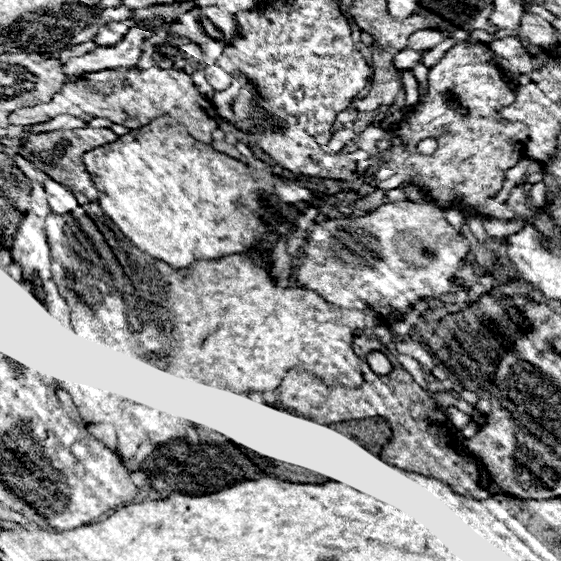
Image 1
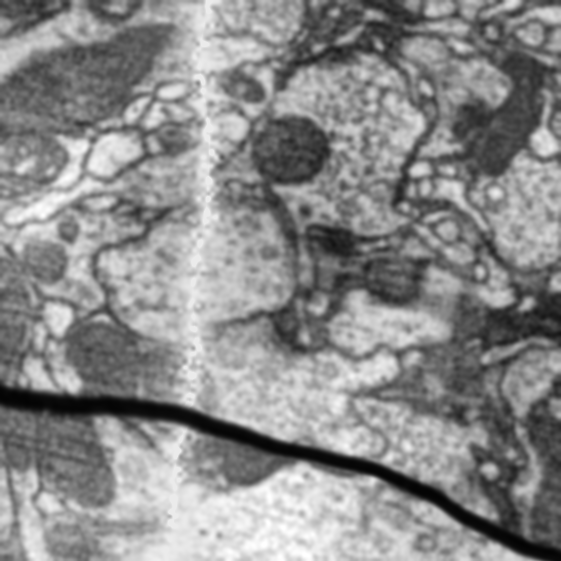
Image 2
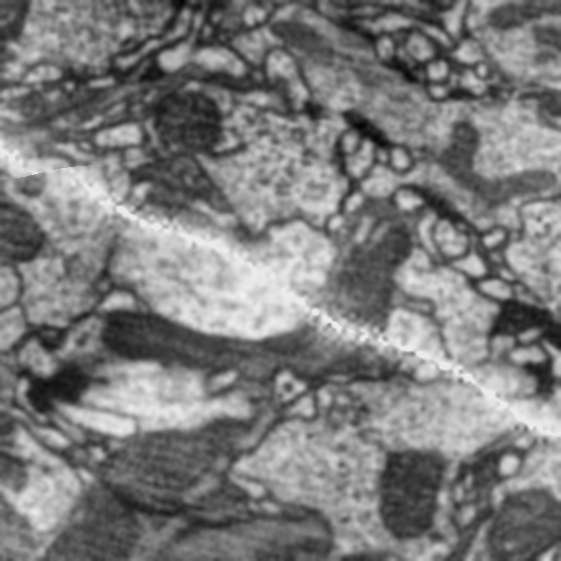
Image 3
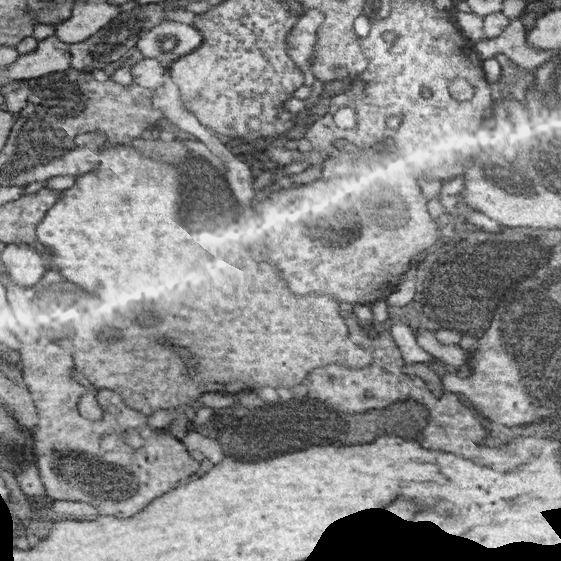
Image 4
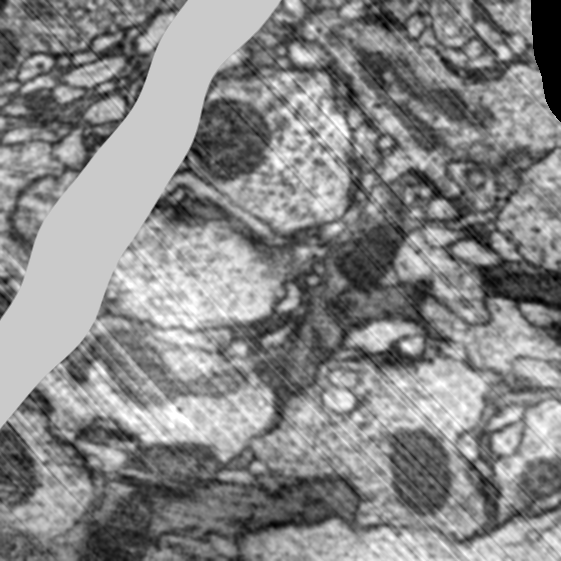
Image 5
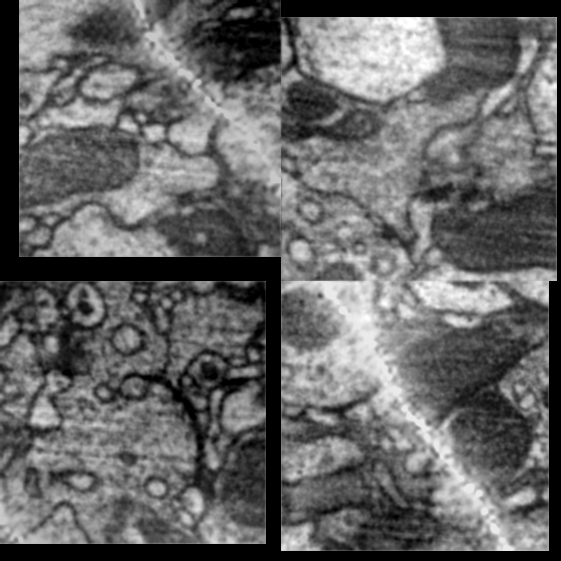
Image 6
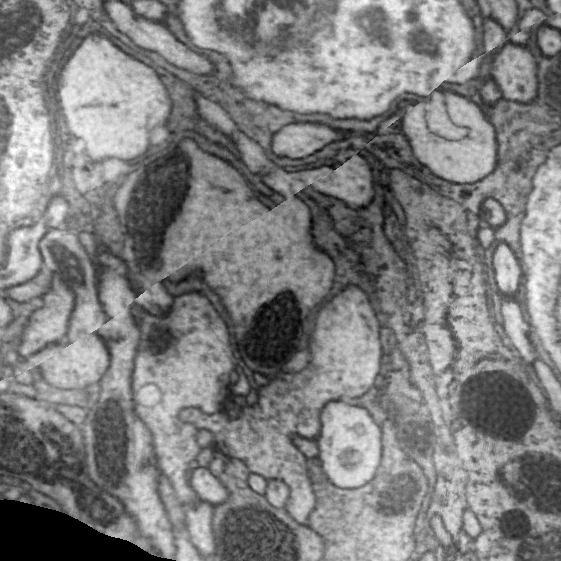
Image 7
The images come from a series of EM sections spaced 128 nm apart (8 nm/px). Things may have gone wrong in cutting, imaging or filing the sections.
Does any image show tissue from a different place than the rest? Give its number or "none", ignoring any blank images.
7

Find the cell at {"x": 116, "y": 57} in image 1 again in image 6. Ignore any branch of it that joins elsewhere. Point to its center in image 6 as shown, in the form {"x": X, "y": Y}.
{"x": 81, "y": 114}

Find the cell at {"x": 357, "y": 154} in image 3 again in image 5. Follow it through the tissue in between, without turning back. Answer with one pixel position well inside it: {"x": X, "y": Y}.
{"x": 363, "y": 135}

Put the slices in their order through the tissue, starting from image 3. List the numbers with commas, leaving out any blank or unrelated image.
3, 5, 2, 1, 4, 6

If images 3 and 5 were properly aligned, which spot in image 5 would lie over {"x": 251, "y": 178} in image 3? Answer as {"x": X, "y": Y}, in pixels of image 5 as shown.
{"x": 262, "y": 185}

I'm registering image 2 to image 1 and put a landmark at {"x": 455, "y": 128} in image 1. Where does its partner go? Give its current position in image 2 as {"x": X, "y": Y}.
{"x": 506, "y": 195}

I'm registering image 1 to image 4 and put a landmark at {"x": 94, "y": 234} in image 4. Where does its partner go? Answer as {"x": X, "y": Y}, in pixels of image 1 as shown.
{"x": 129, "y": 182}

